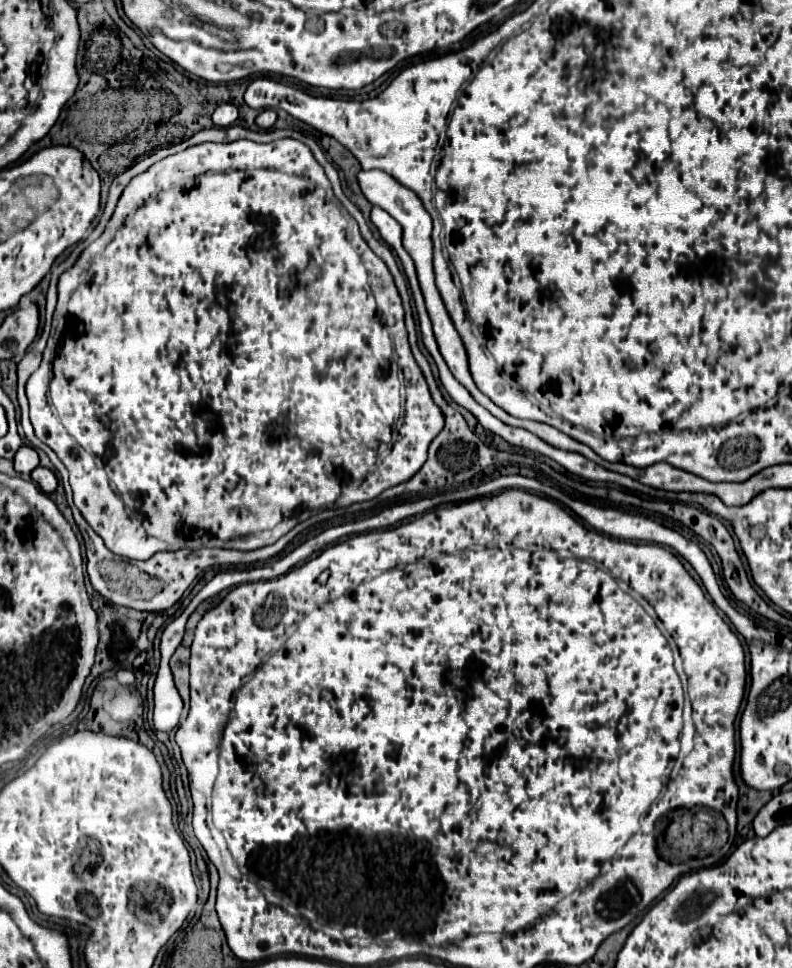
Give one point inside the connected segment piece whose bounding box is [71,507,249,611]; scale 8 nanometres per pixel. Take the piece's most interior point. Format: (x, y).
(154, 585)

